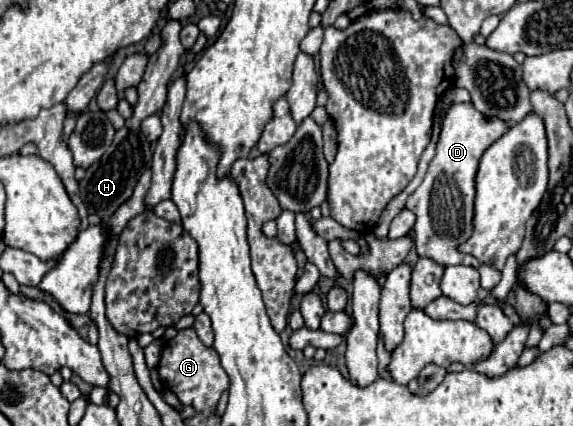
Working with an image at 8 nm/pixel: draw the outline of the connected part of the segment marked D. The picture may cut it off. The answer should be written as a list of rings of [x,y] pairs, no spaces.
[[[455,103],[447,117],[443,119],[443,129],[437,141],[437,153],[429,163],[427,175],[419,189],[407,197],[405,207],[417,215],[415,221],[415,249],[419,257],[429,257],[435,263],[449,265],[469,265],[479,267],[481,263],[473,255],[459,251],[473,231],[473,197],[475,197],[475,175],[479,159],[485,149],[489,149],[509,125],[499,119],[483,117],[471,103]]]

